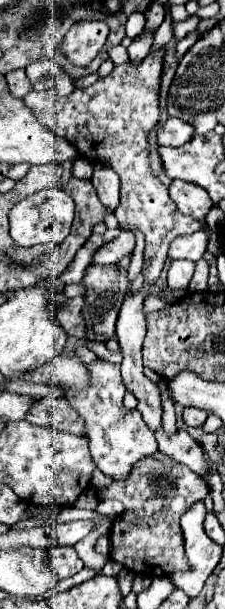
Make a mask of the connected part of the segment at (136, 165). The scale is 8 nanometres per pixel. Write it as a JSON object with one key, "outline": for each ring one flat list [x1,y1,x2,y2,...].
{"outline":[[163,50,151,52,139,66,131,62,113,68,105,78,99,78,87,88,79,88,69,96,55,96,51,92,29,92,25,104,55,136,67,138,79,154,89,160,107,158,121,178,121,202,117,220,123,228,139,228,145,234,145,262,141,274,147,282,161,276,169,244,177,236,193,234,203,228,203,222,183,216,169,198,167,188,149,172,149,144,147,134,159,122,159,78,161,78]]}

